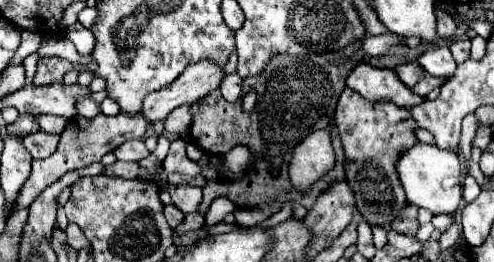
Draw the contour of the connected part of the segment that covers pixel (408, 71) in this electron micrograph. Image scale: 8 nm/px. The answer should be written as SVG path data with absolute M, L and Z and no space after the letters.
M409 62L409 64L401 64L395 68L399 80L403 80L403 84L407 84L409 88L415 86L415 82L419 82L419 78L425 74L423 68L419 68L417 62Z

